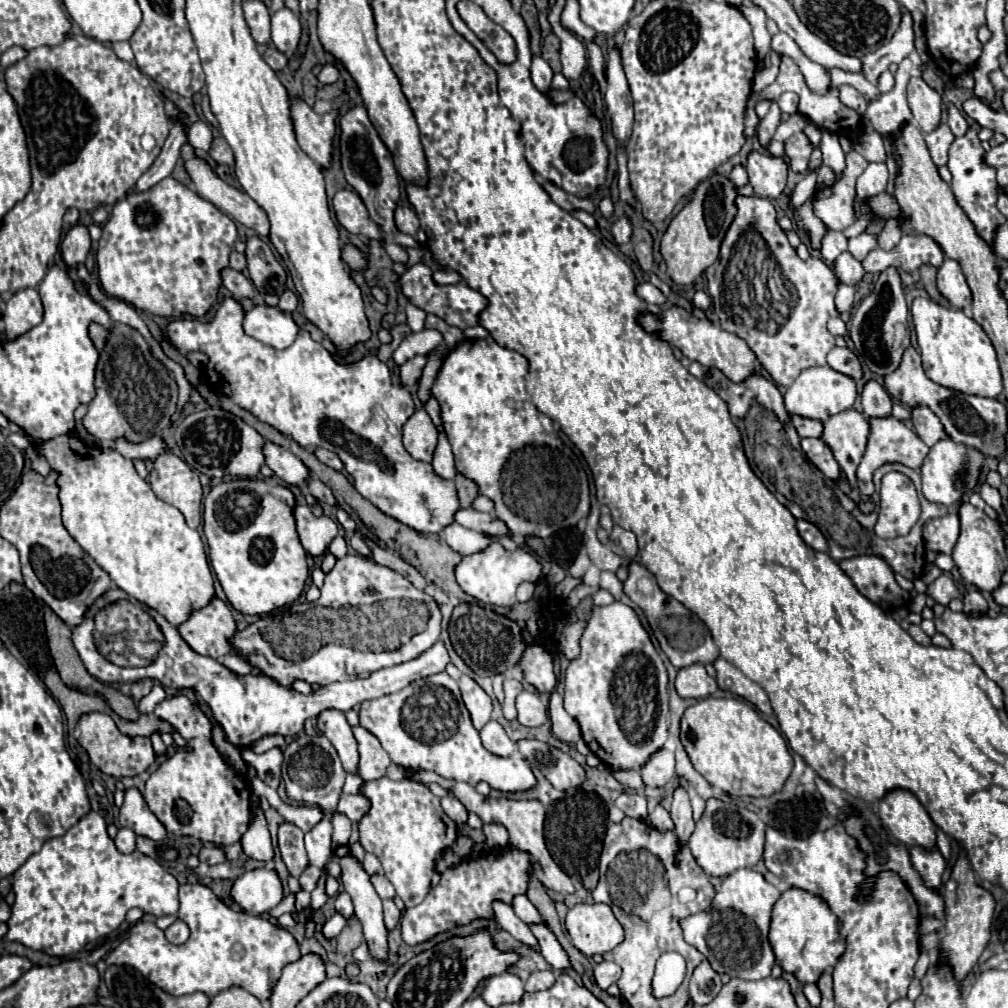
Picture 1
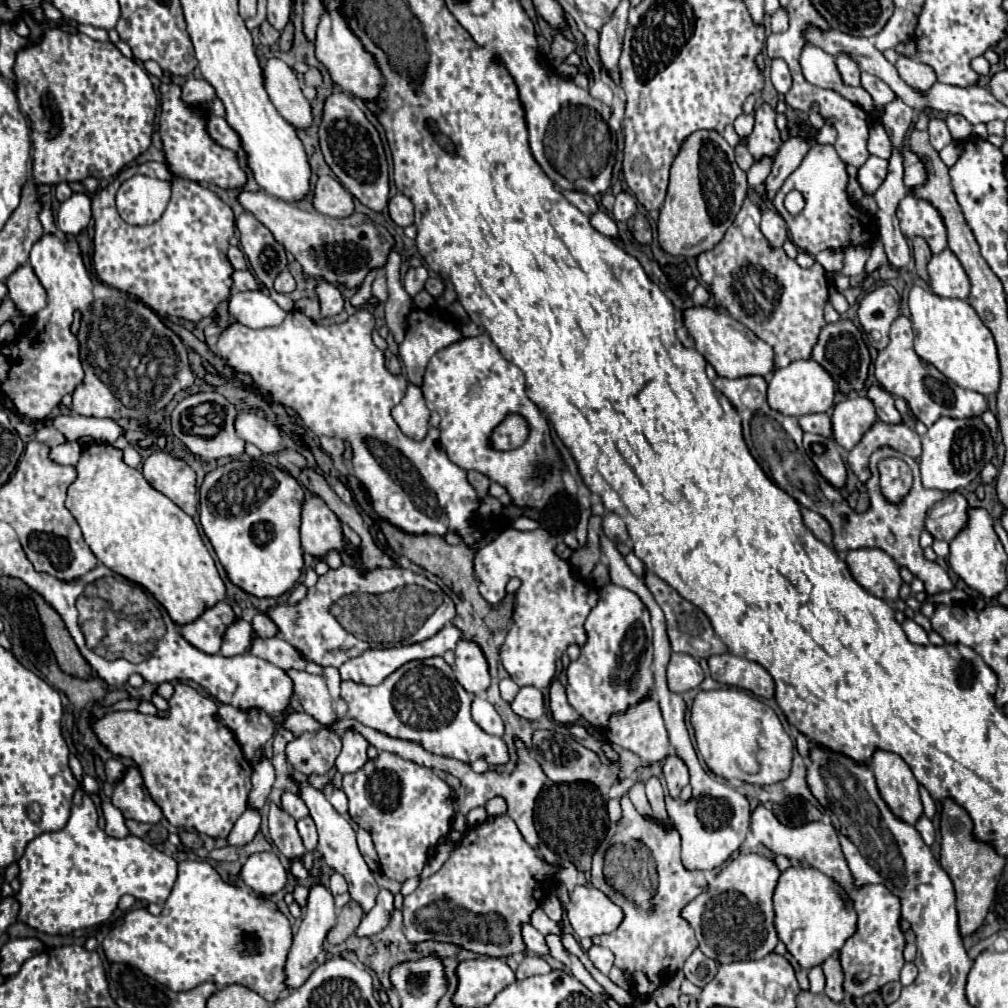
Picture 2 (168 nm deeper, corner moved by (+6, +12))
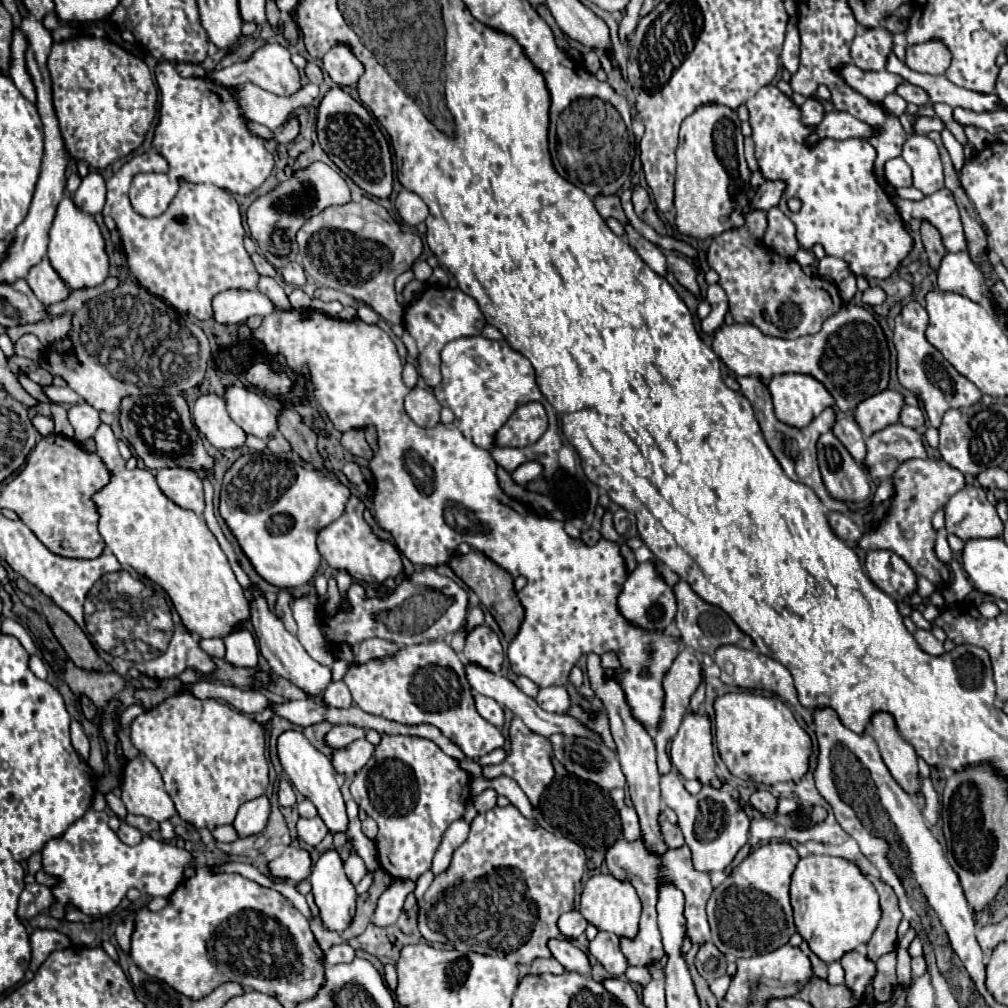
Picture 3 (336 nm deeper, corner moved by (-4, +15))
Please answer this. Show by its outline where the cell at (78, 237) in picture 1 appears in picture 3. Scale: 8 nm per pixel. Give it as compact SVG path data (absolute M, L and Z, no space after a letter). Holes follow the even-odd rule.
M90 171L90 173L82 179L78 191L74 193L74 201L76 201L76 205L78 205L80 209L84 209L86 213L96 215L96 213L102 211L104 199L106 199L106 181L104 181L104 177L102 177L100 173Z

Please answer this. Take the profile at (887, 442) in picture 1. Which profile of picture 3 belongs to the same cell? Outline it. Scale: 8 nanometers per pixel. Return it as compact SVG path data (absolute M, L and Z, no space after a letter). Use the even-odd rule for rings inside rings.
M888 425L882 431L876 431L866 439L868 455L866 469L874 479L884 479L892 475L900 463L920 457L926 457L926 449L920 433L906 425Z

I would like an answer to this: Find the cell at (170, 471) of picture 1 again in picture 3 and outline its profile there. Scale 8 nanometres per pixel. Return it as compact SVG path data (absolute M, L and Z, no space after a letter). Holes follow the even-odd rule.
M160 469L156 481L162 493L176 505L194 511L196 515L204 513L202 479L196 473L190 469Z

